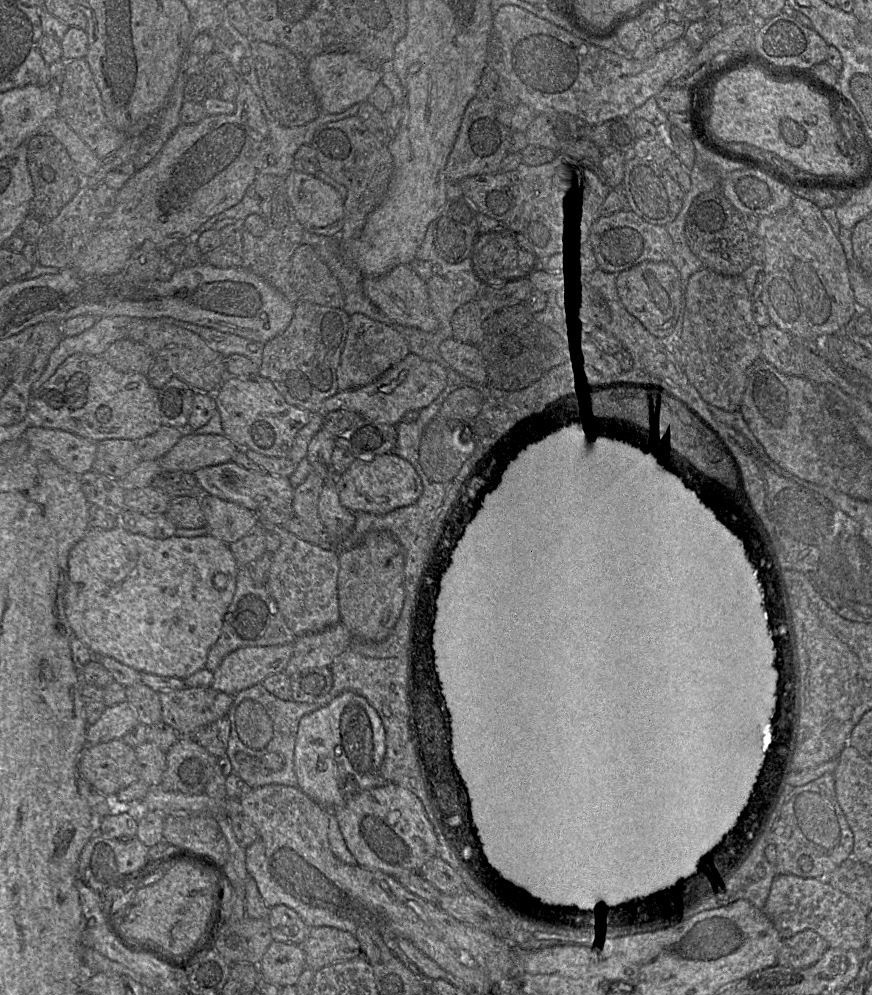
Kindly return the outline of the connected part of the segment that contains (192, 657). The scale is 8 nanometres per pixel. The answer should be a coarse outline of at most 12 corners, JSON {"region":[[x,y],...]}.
{"region":[[90,527],[65,614],[94,656],[184,680],[236,590],[229,545]]}

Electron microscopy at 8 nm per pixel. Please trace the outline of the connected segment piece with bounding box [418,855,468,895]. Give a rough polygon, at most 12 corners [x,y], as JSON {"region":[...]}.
{"region":[[438,855],[418,873],[442,894],[468,892],[461,876]]}

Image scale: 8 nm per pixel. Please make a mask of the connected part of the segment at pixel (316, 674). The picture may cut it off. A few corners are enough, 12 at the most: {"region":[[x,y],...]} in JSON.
{"region":[[329,667],[290,676],[293,701],[312,703],[330,691]]}

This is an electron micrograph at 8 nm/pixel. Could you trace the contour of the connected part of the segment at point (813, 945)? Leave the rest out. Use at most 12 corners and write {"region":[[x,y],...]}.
{"region":[[816,932],[783,939],[778,965],[804,969],[828,949]]}

